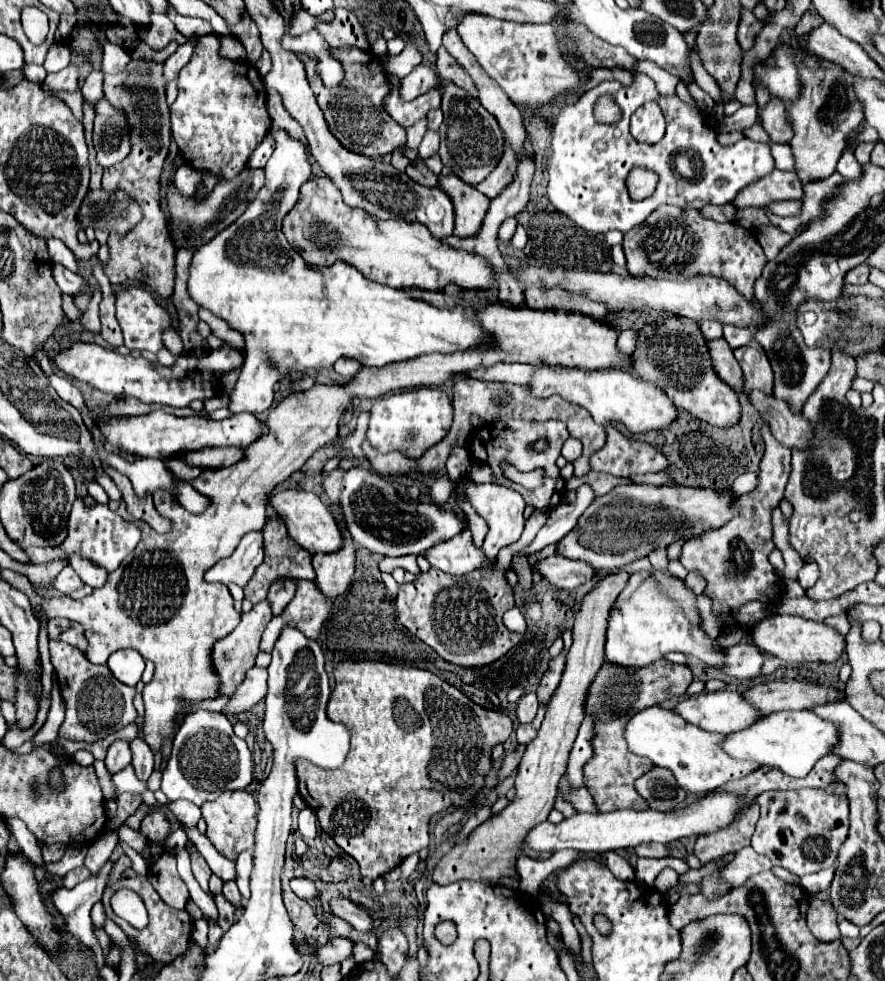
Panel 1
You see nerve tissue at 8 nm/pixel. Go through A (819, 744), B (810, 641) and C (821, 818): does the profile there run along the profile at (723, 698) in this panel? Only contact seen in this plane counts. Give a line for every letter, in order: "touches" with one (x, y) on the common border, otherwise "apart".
A: touches (744, 727)
B: apart
C: apart

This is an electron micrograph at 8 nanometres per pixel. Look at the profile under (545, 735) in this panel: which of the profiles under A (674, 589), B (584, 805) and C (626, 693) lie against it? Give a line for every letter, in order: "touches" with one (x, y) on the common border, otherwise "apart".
A: touches (606, 628)
B: touches (558, 784)
C: touches (590, 687)

